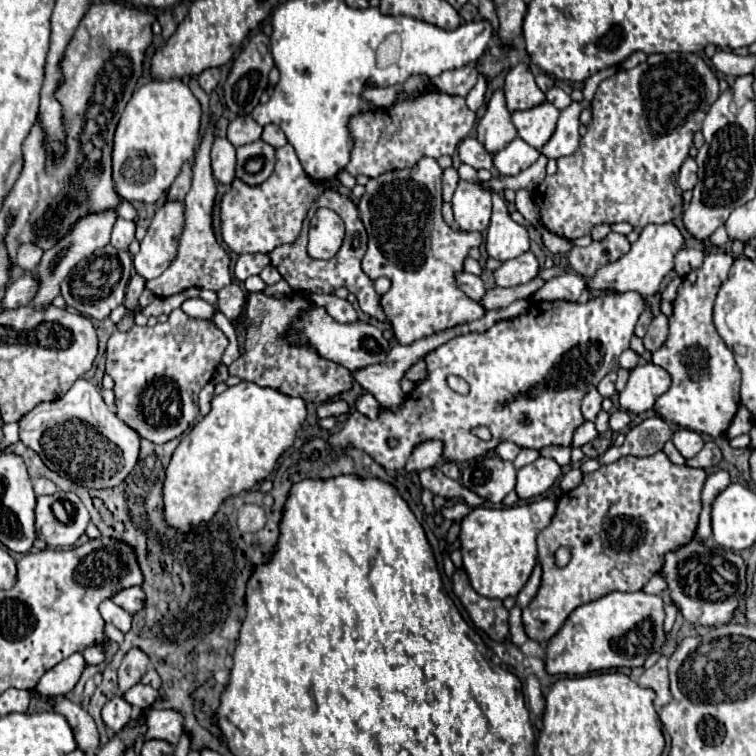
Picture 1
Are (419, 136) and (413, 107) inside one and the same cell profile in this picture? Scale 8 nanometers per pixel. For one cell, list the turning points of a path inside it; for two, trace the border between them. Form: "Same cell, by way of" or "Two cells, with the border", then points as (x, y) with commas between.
Same cell, by way of (419, 122)

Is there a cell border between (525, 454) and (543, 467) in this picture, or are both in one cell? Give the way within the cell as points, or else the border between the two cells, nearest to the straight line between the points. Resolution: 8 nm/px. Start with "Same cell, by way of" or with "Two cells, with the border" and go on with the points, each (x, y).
Two cells, with the border (517, 471), (520, 470), (522, 466), (527, 466), (528, 464), (532, 464), (534, 460), (538, 460), (538, 458), (540, 458), (541, 455)

